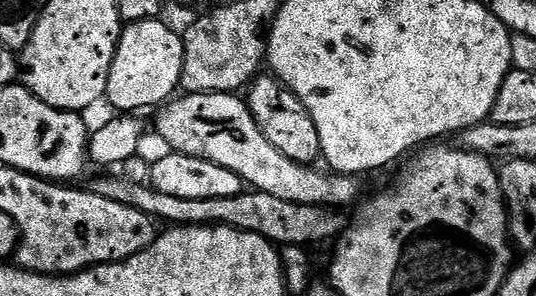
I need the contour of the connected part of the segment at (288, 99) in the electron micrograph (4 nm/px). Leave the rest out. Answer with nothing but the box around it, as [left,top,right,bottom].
[248,77,322,166]

